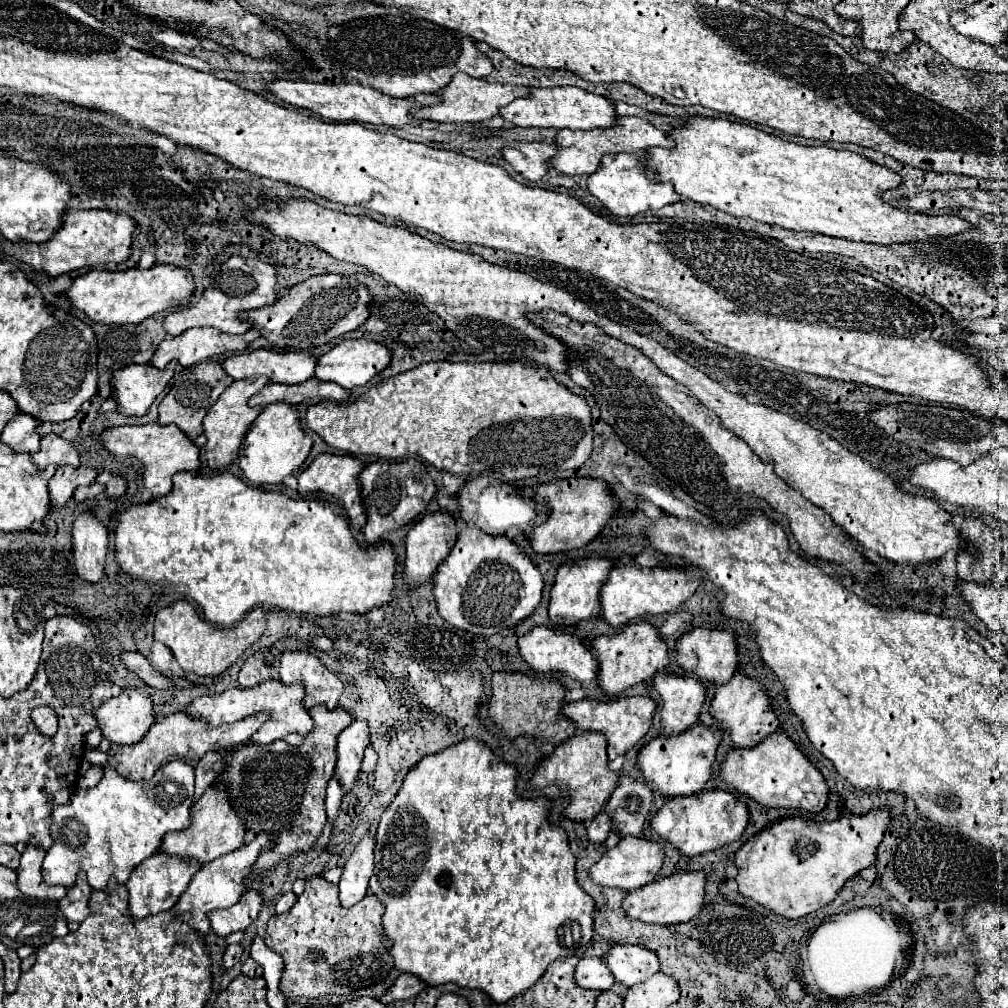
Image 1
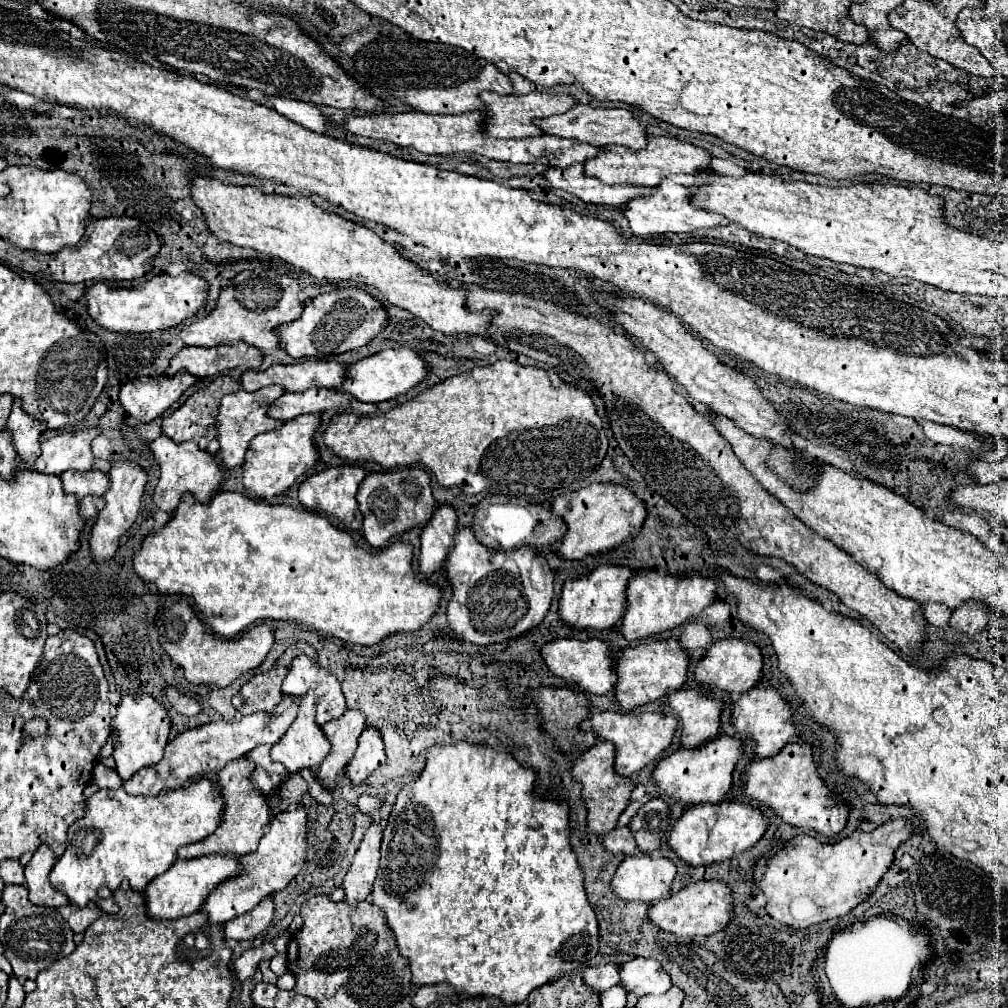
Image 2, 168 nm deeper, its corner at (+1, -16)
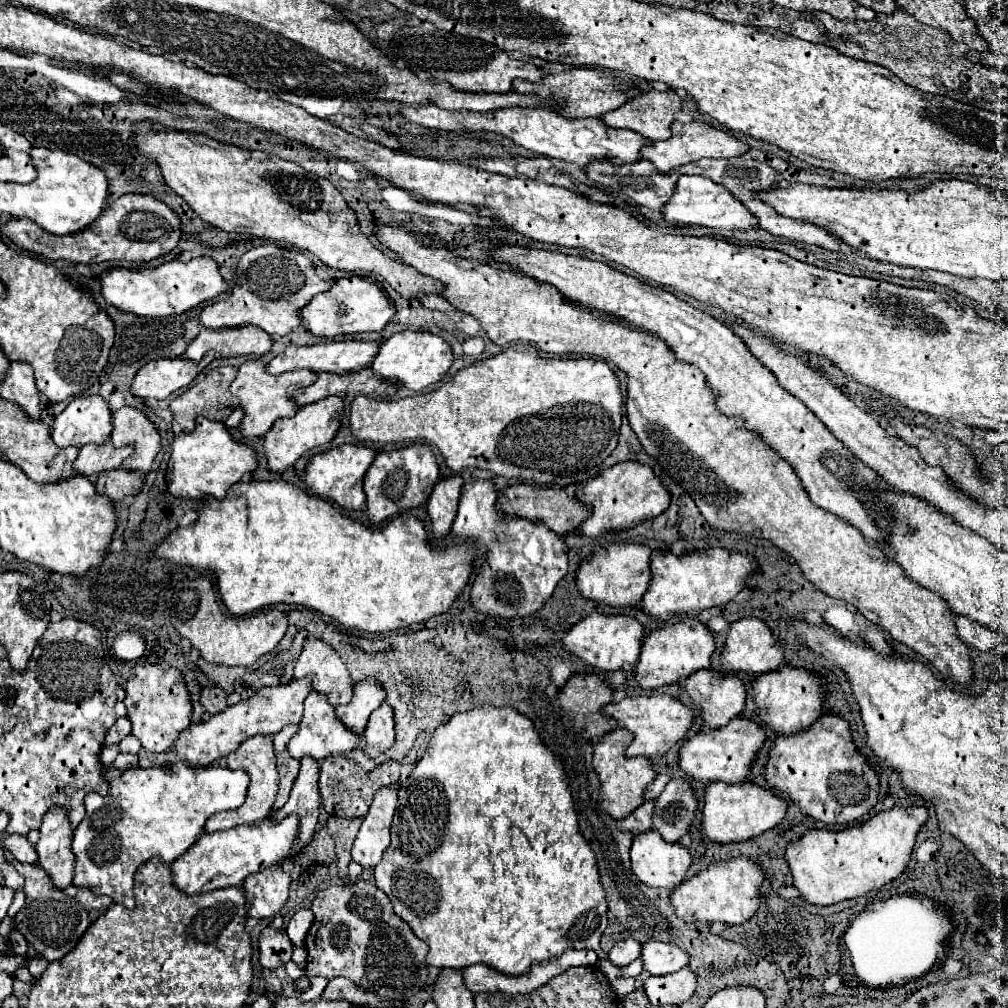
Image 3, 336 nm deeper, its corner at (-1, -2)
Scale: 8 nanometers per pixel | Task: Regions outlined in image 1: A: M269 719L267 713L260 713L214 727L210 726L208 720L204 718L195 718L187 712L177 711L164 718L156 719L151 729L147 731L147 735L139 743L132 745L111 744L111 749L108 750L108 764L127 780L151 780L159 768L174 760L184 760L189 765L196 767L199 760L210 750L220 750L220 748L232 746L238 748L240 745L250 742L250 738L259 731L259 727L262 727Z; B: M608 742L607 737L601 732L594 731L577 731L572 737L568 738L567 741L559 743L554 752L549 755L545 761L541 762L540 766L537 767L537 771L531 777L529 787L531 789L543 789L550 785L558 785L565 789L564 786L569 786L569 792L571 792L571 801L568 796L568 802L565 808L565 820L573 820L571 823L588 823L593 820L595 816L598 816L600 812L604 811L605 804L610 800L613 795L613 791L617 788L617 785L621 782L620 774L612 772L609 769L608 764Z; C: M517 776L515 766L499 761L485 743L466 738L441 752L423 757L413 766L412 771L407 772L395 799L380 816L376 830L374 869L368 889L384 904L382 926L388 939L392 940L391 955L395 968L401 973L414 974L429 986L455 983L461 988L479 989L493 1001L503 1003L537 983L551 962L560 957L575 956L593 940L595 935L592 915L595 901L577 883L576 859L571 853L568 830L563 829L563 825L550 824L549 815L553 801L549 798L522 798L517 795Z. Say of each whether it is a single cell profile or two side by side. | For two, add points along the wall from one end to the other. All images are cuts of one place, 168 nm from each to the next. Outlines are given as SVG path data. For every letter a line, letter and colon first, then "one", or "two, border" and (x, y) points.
A: one
B: one
C: one

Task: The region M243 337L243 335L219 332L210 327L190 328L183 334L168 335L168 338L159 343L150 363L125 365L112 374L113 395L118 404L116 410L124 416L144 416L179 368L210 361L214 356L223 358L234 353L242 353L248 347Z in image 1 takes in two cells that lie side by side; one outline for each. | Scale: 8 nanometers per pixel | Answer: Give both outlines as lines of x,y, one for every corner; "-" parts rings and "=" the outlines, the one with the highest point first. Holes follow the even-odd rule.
210,327
190,328
183,334
168,335
159,343
150,363
155,368
164,369
171,361
178,361
179,368
184,368
210,361
214,356
223,358
242,353
248,347
243,337
=
171,361
164,369
146,363
125,365
116,370
112,374
113,395
118,404
116,410
124,416
144,416
177,370
178,361

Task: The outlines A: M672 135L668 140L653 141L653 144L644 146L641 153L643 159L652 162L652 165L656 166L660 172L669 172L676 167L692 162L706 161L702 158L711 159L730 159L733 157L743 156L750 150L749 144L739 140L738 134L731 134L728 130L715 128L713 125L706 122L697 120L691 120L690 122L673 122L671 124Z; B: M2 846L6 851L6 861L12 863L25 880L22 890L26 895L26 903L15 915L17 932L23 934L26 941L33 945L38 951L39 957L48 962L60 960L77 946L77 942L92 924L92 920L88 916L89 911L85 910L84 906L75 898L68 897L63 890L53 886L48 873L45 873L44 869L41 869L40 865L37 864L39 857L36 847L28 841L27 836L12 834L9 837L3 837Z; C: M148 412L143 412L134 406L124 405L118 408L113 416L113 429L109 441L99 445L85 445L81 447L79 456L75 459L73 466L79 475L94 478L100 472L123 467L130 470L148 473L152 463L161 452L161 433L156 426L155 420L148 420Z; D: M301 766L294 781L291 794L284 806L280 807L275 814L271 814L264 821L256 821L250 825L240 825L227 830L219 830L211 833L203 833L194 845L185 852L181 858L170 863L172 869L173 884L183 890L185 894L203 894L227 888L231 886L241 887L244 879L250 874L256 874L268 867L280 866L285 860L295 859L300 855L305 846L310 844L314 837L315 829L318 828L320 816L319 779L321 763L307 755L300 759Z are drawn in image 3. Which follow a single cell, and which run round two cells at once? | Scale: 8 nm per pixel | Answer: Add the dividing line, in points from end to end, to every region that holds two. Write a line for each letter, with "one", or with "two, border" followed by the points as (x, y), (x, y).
A: one
B: two, border (6, 852), (8, 851), (20, 862), (36, 863)
C: two, border (109, 441), (114, 446), (129, 444), (132, 447), (131, 453), (120, 464), (121, 466)
D: two, border (269, 817), (277, 821), (294, 813), (299, 818), (298, 832), (291, 857)

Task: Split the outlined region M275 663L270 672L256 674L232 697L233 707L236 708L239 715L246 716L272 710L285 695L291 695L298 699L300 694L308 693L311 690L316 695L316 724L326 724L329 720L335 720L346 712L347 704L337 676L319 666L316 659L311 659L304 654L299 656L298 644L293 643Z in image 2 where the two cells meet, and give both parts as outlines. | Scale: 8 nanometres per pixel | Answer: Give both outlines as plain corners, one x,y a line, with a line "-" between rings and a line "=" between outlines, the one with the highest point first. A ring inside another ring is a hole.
293,643
292,646
276,660
276,664
272,666
270,672
256,674
256,676
250,678
250,680
240,688
239,692
232,697
233,707
236,708
239,715
246,716
260,711
269,711
282,701
284,695
281,692
281,686
286,675
288,675
291,662
296,656
299,656
298,644
=
302,654
293,658
291,667
283,680
281,692
298,699
300,694
314,691
316,695
316,724
326,724
346,712
346,701
340,681
332,672

